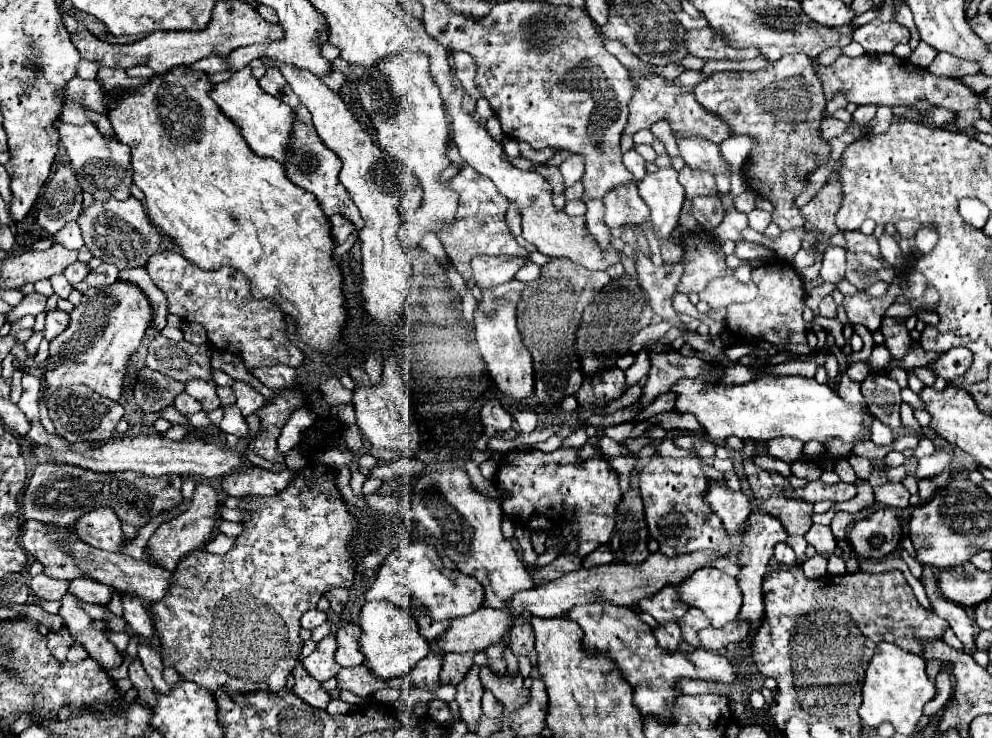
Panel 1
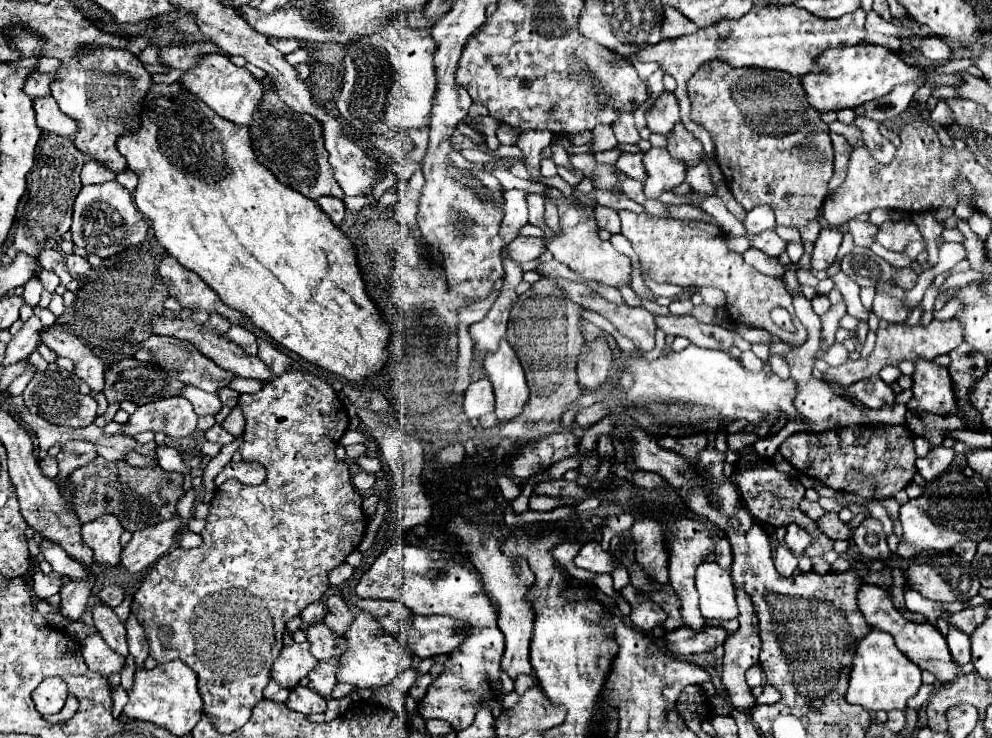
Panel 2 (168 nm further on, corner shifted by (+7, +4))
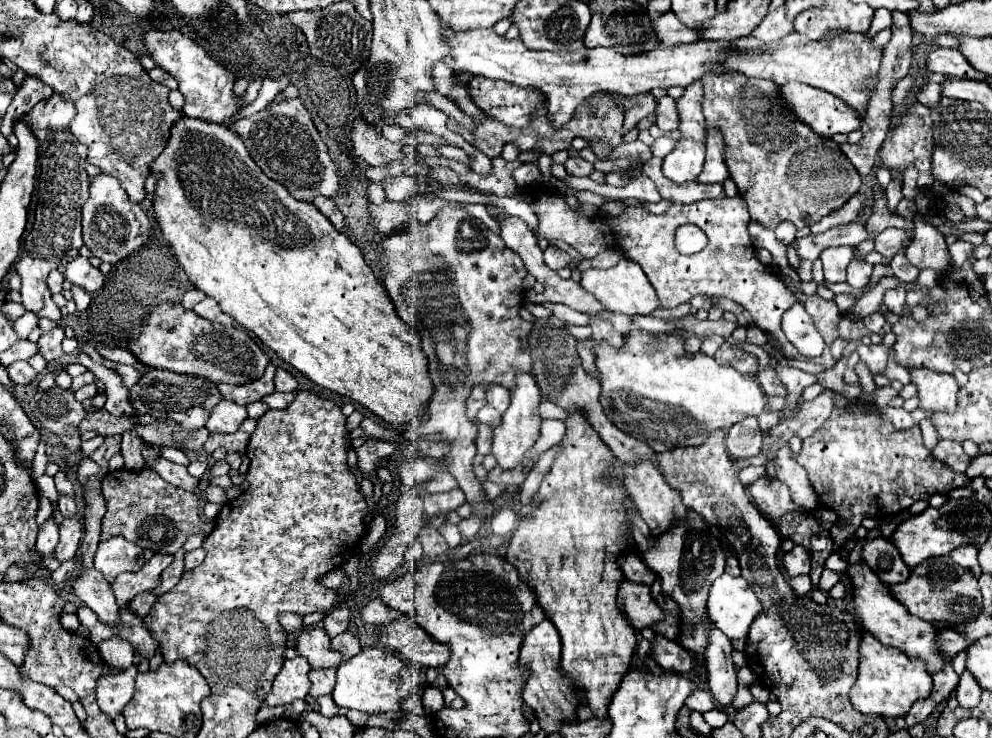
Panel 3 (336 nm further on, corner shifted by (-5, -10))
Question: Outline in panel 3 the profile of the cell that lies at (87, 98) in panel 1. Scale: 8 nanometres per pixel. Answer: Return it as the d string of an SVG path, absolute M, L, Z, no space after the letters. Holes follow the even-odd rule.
M27 75L13 99L13 103L9 105L5 117L3 117L3 125L1 125L1 133L7 137L11 135L15 121L19 117L23 117L27 111L31 111L33 105L39 103L39 99L47 99L51 95L51 87L47 87L47 83L43 83L39 77Z

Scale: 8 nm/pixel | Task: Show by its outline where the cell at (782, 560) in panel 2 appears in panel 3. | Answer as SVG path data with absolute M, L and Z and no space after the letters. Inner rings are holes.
M801 575L801 577L795 577L795 579L791 579L791 589L795 591L795 595L807 595L809 591L811 591L811 581L809 581L809 577L807 575ZM795 585L799 585L799 587L795 587Z

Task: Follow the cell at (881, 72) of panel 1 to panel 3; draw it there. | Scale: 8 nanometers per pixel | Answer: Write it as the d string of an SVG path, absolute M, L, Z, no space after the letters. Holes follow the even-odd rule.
M787 83L781 85L781 95L783 103L799 117L799 121L807 123L819 135L831 137L861 127L859 115L823 89L813 89L805 83Z

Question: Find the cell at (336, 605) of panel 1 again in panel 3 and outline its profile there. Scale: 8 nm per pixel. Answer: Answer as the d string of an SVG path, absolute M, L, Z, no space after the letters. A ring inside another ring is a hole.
M345 631L343 635L333 637L333 639L331 639L331 647L343 655L343 661L355 657L355 655L361 651L361 645L359 645L357 635L353 635L351 631Z

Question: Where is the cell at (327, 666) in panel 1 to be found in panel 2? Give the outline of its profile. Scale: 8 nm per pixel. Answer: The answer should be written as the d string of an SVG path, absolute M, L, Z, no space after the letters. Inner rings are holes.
M295 643L285 647L281 657L273 665L273 671L271 671L273 681L277 681L285 689L299 685L299 681L307 677L307 673L315 669L315 665L319 665L319 659L311 655L309 647L311 645L307 643L299 643L299 645Z

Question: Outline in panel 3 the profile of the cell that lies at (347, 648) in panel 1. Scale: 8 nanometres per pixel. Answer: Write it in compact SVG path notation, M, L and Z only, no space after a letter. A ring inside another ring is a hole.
M323 627L303 629L295 639L295 651L311 663L311 669L337 667L341 655L331 647L331 637Z

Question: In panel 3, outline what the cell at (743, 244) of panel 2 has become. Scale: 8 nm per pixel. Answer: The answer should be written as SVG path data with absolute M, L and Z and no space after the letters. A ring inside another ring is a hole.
M787 221L779 223L777 229L775 229L775 235L777 235L777 239L779 239L783 245L791 245L791 243L795 241L795 233L797 233L795 225L793 225L793 223L787 223Z

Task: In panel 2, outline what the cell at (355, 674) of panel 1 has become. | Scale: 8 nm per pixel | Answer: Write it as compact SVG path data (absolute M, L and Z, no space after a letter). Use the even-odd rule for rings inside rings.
M327 659L327 661L319 661L319 667L313 669L307 677L311 679L311 687L321 693L323 697L331 697L335 685L339 683L335 677L335 669L337 669L339 661L337 659Z

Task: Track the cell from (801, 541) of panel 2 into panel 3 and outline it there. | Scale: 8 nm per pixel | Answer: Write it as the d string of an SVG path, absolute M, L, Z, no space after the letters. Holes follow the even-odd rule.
M795 545L789 553L783 555L781 559L785 571L789 573L789 577L797 577L797 575L807 575L811 569L811 557L809 551L805 547Z

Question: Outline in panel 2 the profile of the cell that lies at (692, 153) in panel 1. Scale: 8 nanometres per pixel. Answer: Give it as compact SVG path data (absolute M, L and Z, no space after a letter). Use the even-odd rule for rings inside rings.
M663 91L655 101L655 111L647 117L647 127L651 133L661 133L667 137L679 119L679 103L675 95L671 91Z

